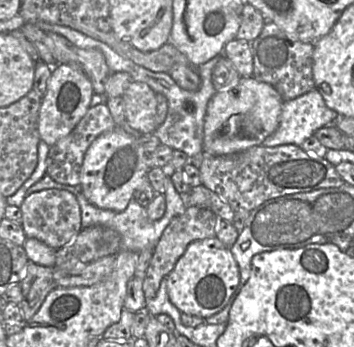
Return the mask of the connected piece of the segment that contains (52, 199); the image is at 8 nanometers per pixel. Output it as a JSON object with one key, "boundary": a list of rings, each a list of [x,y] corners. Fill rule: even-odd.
{"boundary":[[[45,189],[25,197],[20,206],[21,226],[27,238],[37,239],[46,245],[60,249],[71,243],[82,230],[81,209],[74,194],[60,189]]]}

